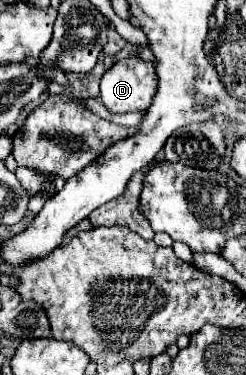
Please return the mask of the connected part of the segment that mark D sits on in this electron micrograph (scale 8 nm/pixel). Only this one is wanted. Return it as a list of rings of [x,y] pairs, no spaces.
[[[137,57],[117,61],[109,71],[105,71],[101,79],[101,101],[111,113],[127,113],[127,111],[145,111],[153,99],[153,91],[157,87],[157,75],[153,75],[153,63]]]

